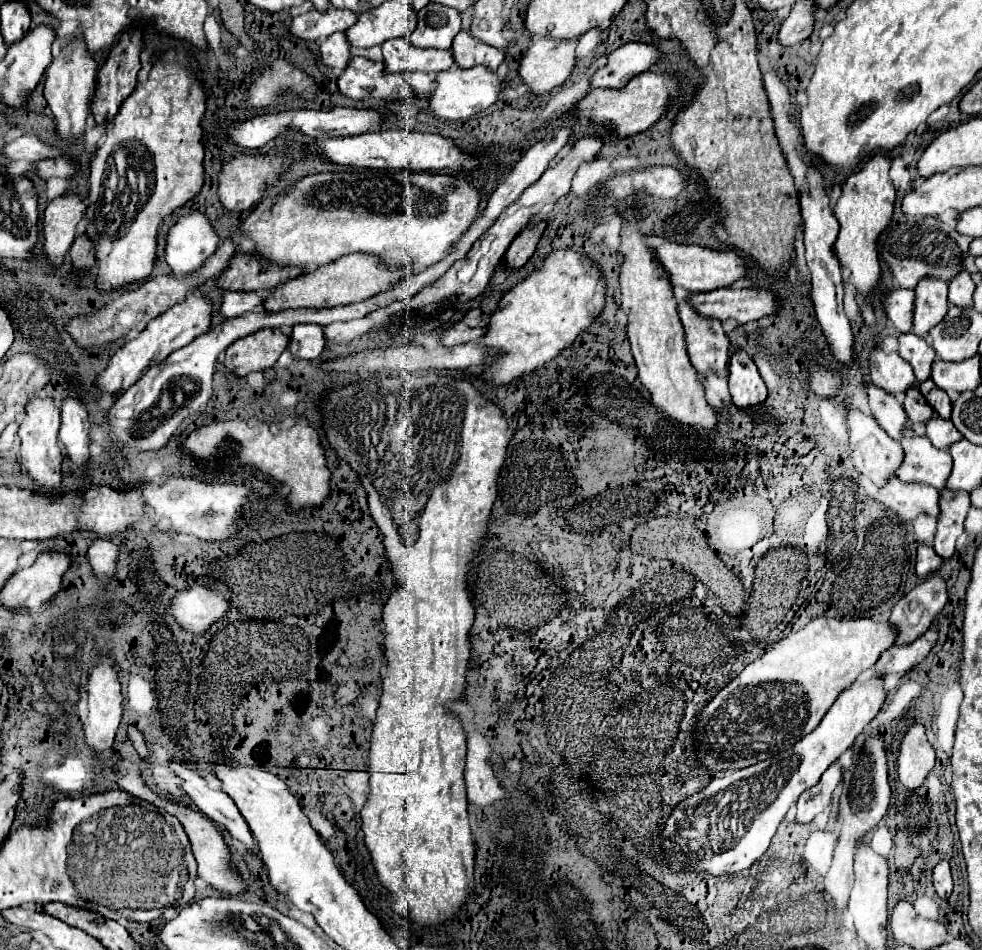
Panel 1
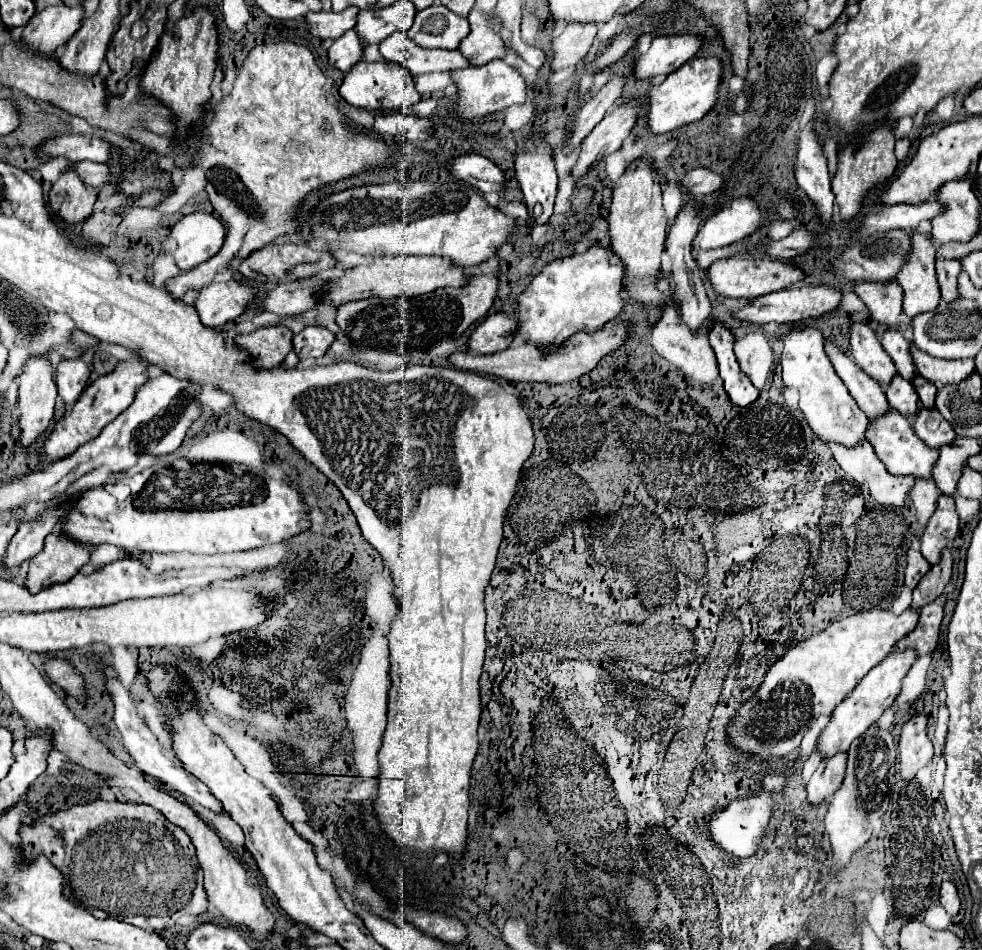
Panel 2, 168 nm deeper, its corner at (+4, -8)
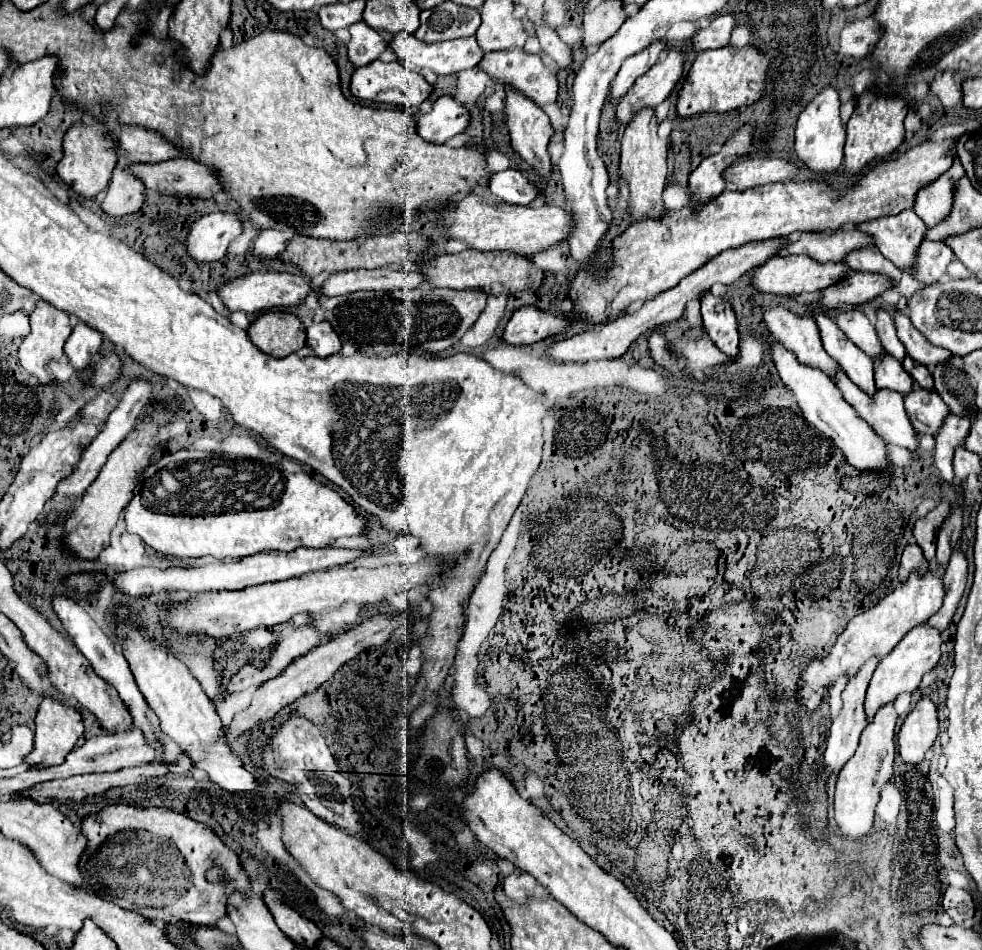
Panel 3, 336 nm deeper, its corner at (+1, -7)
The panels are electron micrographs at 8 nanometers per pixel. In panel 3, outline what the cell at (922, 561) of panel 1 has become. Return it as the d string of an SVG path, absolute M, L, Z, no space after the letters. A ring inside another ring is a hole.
M908 543L906 549L904 549L904 553L902 553L902 559L900 559L898 579L900 579L900 581L906 581L912 569L920 569L920 571L924 571L926 567L928 567L928 561L924 559L920 547L916 547L916 543Z

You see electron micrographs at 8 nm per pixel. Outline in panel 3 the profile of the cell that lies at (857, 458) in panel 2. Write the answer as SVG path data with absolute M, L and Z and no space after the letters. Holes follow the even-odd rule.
M770 339L770 353L772 361L780 373L780 379L786 387L792 389L796 395L796 401L806 417L808 423L812 423L816 429L820 429L824 435L828 435L846 455L846 461L854 465L856 469L886 469L888 465L888 453L884 447L884 441L852 411L852 405L846 403L846 399L840 395L840 389L834 385L834 381L824 375L822 371L816 371L816 367L804 367L792 351L786 347L780 347L774 339Z

